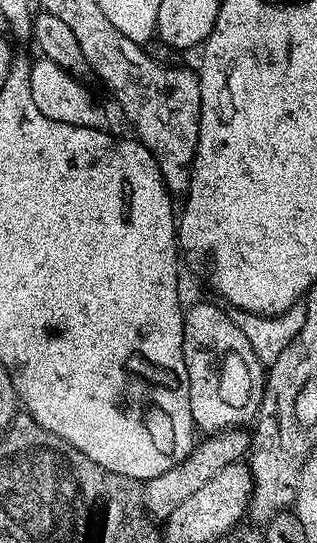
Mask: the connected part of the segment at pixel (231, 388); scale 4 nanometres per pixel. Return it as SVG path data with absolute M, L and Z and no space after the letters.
M196 304L192 309L189 307L184 313L182 354L186 358L186 370L190 378L192 423L199 431L201 428L201 433L223 432L226 428L248 426L255 421L264 393L263 387L258 386L262 380L262 365L254 350L250 350L246 334L238 330L238 326L227 311L224 313L216 304Z

